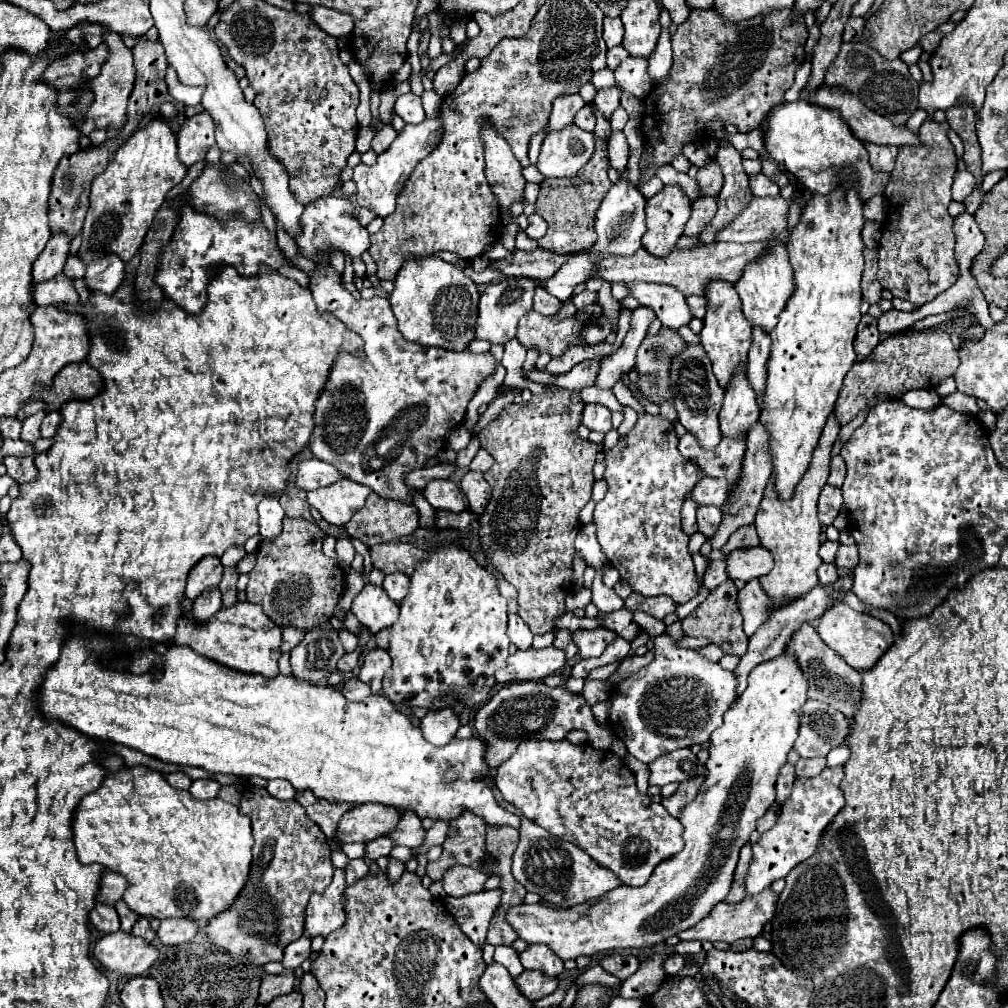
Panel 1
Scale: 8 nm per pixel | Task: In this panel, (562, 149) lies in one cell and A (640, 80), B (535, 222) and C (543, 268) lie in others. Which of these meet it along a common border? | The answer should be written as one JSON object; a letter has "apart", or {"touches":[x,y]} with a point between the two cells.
{"A":"apart","B":"apart","C":"apart"}

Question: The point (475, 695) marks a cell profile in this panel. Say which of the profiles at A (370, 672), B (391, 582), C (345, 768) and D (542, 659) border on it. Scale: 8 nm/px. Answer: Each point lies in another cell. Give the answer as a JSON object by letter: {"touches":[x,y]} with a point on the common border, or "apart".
{"A":{"touches":[386,671]},"B":{"touches":[407,592]},"C":{"touches":[388,698]},"D":{"touches":[500,668]}}

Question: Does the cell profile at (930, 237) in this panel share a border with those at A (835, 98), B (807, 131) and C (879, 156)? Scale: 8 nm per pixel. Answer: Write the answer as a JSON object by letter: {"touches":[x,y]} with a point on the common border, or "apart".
{"A":{"touches":[913,145]},"B":{"touches":[888,183]},"C":{"touches":[895,159]}}

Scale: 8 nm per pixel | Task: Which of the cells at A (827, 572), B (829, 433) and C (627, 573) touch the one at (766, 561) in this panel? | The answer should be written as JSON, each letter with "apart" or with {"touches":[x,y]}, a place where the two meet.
{"A":"apart","B":{"touches":[772,560]},"C":"apart"}

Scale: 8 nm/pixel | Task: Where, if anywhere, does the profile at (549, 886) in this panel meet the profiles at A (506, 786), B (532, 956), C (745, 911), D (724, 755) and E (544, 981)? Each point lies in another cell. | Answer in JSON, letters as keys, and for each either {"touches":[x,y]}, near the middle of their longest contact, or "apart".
{"A":{"touches":[576,846]},"B":"apart","C":"apart","D":{"touches":[586,901]},"E":"apart"}

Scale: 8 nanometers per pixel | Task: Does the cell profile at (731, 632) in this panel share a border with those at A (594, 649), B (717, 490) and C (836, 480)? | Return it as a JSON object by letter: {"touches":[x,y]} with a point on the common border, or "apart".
{"A":"apart","B":"apart","C":"apart"}

